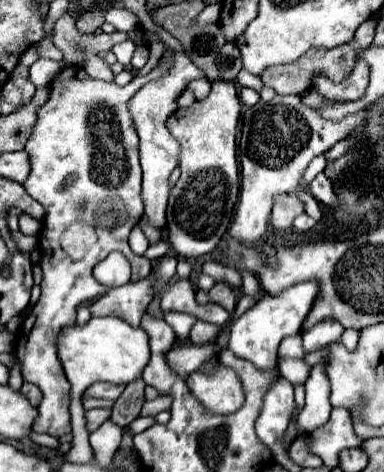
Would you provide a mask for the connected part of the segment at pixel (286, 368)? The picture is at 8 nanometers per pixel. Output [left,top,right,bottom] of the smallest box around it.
[279,360,311,386]

